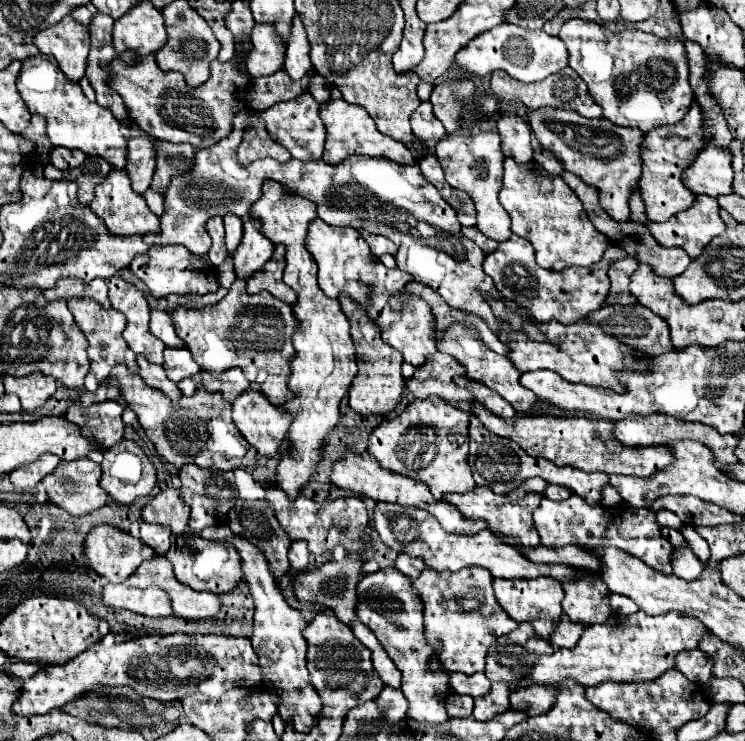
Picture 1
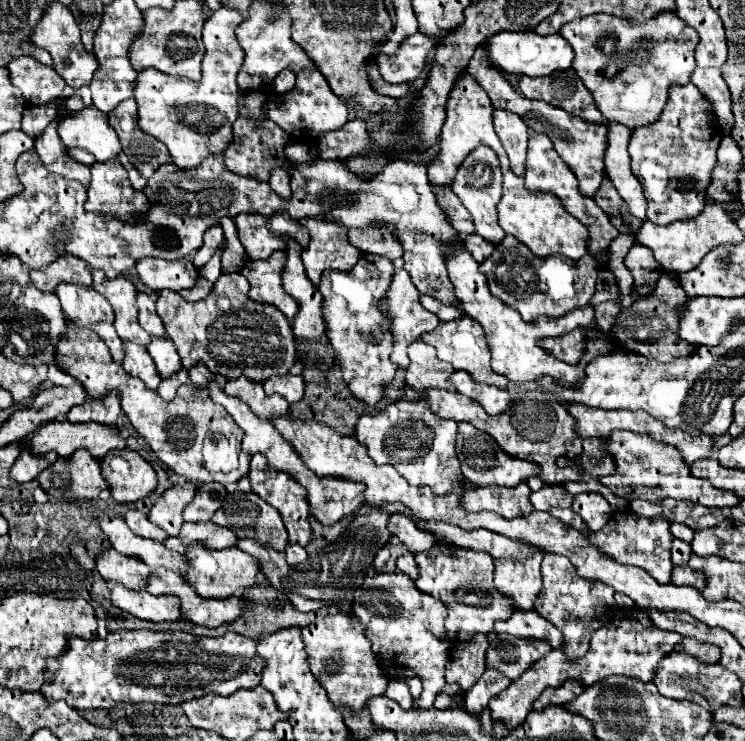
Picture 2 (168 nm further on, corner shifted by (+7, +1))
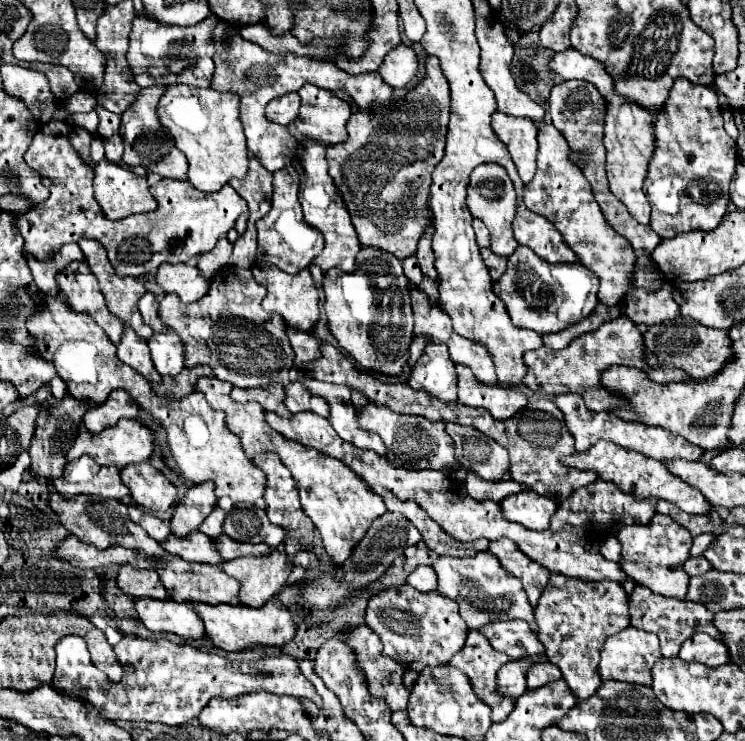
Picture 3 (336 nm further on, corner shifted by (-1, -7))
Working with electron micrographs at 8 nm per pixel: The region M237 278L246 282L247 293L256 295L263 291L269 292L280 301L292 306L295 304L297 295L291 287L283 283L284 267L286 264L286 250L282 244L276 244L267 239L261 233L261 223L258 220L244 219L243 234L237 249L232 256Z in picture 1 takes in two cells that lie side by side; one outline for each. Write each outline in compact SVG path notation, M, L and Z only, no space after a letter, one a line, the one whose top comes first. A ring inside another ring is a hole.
M244 219L243 234L232 259L237 278L246 282L247 278L261 270L275 252L276 243L261 233L258 220Z
M276 244L275 252L261 270L256 271L246 280L247 293L256 295L263 291L269 292L280 301L292 306L295 304L297 295L291 287L283 283L284 267L286 264L286 250L282 244Z

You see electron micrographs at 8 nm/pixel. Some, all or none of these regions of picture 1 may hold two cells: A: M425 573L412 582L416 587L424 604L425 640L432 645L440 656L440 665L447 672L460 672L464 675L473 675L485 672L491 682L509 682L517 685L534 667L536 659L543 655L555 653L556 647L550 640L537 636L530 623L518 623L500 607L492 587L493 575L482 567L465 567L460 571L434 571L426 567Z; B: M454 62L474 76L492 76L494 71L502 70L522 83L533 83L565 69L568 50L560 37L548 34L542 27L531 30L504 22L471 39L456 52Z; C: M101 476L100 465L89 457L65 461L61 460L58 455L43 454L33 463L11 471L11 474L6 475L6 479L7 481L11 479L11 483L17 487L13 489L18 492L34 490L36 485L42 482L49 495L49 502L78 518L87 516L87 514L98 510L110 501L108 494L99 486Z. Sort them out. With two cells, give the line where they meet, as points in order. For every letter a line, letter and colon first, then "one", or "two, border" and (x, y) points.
A: two, border (518, 623), (512, 630), (499, 636), (490, 645), (485, 655), (484, 671)
B: one
C: two, border (62, 460), (51, 471), (42, 481)

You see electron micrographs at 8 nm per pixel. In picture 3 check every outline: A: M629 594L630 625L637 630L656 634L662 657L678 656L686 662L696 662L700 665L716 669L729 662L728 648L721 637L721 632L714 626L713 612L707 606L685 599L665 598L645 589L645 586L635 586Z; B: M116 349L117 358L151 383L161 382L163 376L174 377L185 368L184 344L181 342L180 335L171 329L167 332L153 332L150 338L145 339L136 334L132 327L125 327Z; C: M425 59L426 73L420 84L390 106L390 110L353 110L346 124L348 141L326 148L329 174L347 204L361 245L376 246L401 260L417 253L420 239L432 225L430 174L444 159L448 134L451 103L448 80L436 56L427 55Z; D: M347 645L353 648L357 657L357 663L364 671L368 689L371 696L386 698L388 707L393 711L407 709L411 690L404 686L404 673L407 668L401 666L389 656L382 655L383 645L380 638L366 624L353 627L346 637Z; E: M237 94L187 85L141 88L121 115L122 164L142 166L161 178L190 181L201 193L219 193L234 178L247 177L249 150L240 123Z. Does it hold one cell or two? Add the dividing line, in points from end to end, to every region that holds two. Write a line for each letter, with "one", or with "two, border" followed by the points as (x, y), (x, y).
A: two, border (721, 638), (712, 637), (704, 632), (695, 632), (680, 645), (678, 655)
B: two, border (147, 339), (151, 362), (162, 376)
C: one
D: one
E: two, border (167, 87), (158, 101), (156, 115), (185, 155), (187, 180)

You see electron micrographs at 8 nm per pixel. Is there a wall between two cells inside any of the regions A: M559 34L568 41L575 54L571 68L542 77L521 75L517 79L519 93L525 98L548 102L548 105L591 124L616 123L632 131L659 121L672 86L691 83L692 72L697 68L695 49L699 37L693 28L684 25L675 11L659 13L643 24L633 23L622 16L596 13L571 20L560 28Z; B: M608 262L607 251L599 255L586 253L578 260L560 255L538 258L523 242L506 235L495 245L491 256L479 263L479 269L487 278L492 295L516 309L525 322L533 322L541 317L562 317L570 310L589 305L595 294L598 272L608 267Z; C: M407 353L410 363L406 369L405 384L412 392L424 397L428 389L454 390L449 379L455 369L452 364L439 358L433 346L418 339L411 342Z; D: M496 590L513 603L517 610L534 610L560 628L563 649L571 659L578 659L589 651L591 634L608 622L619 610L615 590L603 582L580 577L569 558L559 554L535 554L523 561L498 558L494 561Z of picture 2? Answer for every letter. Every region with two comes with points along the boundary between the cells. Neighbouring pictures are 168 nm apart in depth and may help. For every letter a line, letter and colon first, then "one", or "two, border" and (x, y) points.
A: two, border (571, 66), (593, 97), (593, 101), (605, 122)
B: one
C: one
D: two, border (543, 555), (540, 564), (542, 588), (538, 594), (538, 599), (534, 603), (535, 608)

